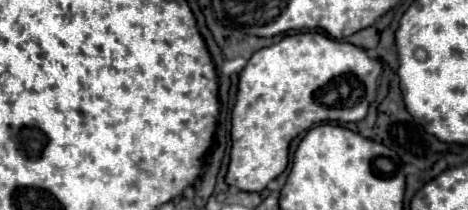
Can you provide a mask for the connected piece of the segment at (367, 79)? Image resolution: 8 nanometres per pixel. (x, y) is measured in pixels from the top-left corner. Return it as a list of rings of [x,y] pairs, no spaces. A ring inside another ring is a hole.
[[[304,32],[284,36],[278,44],[260,48],[252,54],[238,80],[238,94],[232,110],[232,150],[226,172],[226,184],[242,192],[262,192],[270,180],[282,174],[288,166],[288,144],[300,132],[316,122],[340,120],[358,122],[366,116],[368,104],[376,98],[376,82],[382,74],[382,64],[368,58],[366,50],[332,40],[318,32]]]

